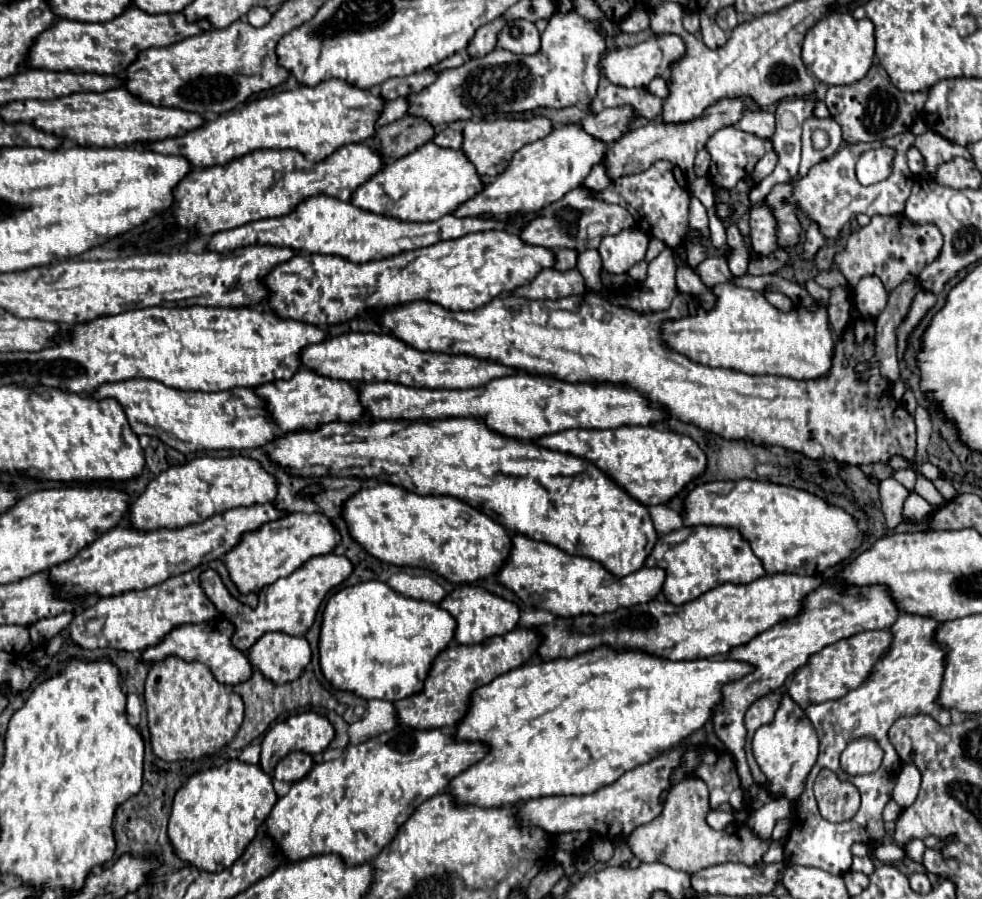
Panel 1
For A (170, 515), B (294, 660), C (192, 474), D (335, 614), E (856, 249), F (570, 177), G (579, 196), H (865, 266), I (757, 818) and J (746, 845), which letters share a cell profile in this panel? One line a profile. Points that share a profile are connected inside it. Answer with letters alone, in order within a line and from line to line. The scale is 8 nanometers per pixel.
A C
B
D
E H
F
G
I
J

